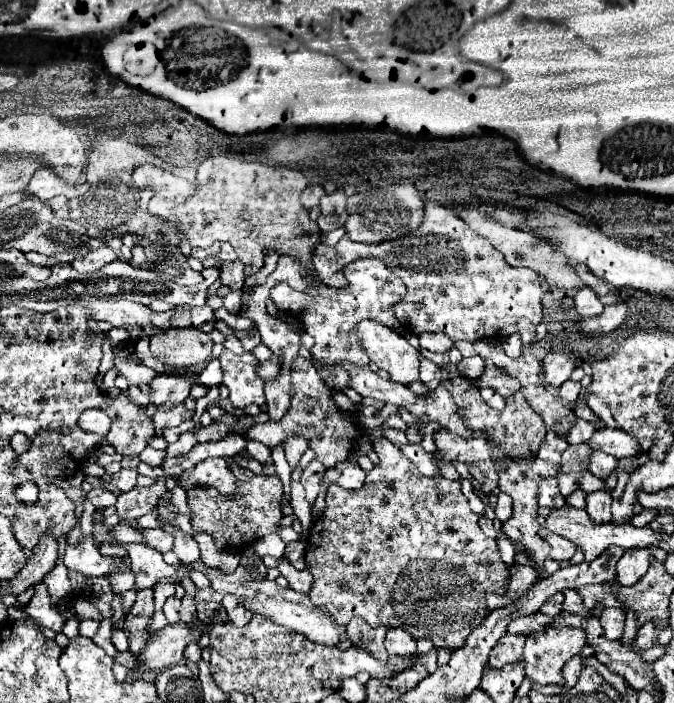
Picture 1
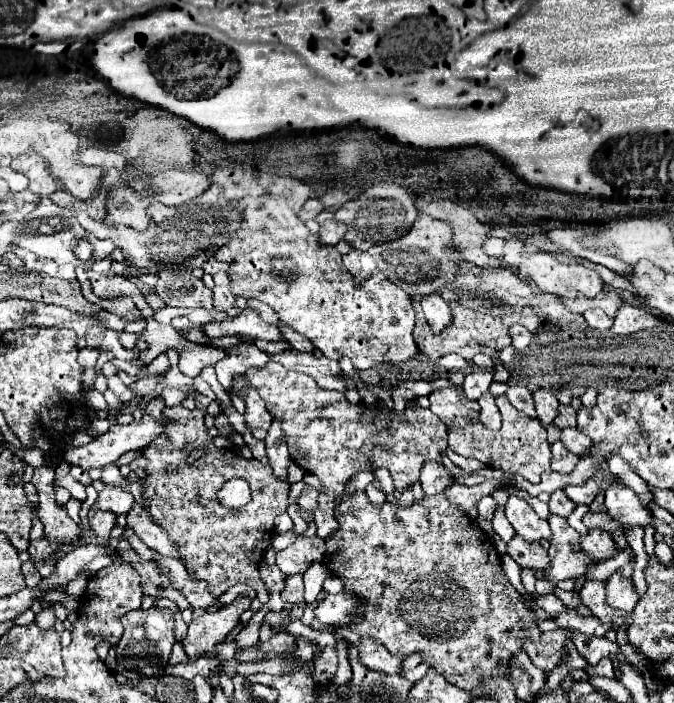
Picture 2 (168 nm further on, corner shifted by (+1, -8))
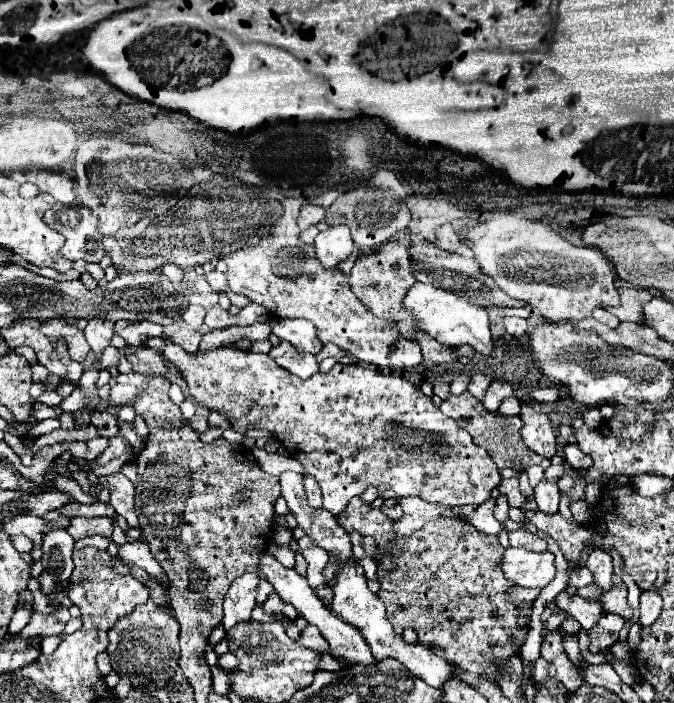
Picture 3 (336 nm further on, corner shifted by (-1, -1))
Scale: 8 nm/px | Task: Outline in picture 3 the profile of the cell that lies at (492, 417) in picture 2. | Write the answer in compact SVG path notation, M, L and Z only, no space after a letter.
M507 397L501 401L496 412L500 415L515 415L515 413L519 413L519 407L521 407L521 403L517 397Z

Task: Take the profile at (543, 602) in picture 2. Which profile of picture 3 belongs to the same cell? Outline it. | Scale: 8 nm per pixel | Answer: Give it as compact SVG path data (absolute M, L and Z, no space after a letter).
M561 591L555 597L555 605L559 609L571 613L581 623L583 629L591 629L603 613L599 601L587 601L587 599L581 599L579 595L569 595L567 591Z

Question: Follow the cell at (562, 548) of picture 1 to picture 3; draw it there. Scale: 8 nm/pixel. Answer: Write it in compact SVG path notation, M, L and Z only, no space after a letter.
M525 529L511 531L509 543L511 543L511 547L523 547L523 549L529 549L529 551L547 551L547 543L539 537L535 537L533 533L525 531Z

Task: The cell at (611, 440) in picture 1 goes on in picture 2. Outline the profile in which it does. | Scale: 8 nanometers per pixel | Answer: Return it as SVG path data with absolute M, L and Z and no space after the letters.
M565 428L565 430L561 432L561 442L565 444L565 448L567 448L569 452L579 454L579 456L591 446L589 438L587 438L585 434L581 434L577 428Z

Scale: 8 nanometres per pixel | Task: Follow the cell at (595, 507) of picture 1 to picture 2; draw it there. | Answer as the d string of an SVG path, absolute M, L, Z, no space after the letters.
M589 530L581 542L581 550L591 558L591 562L601 562L617 556L617 548L611 536L603 530Z

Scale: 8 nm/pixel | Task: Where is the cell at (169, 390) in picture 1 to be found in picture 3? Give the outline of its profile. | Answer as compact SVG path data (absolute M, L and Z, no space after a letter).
M97 435L97 437L89 439L87 445L89 445L89 451L87 451L87 457L85 457L85 459L87 459L87 461L95 461L95 459L109 447L109 439Z

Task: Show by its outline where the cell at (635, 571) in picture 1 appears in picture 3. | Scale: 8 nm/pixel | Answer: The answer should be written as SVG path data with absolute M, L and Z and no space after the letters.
M615 579L613 587L601 595L601 607L603 611L607 613L615 613L615 615L621 615L623 619L631 619L633 611L627 603L627 585L621 581L621 579Z

